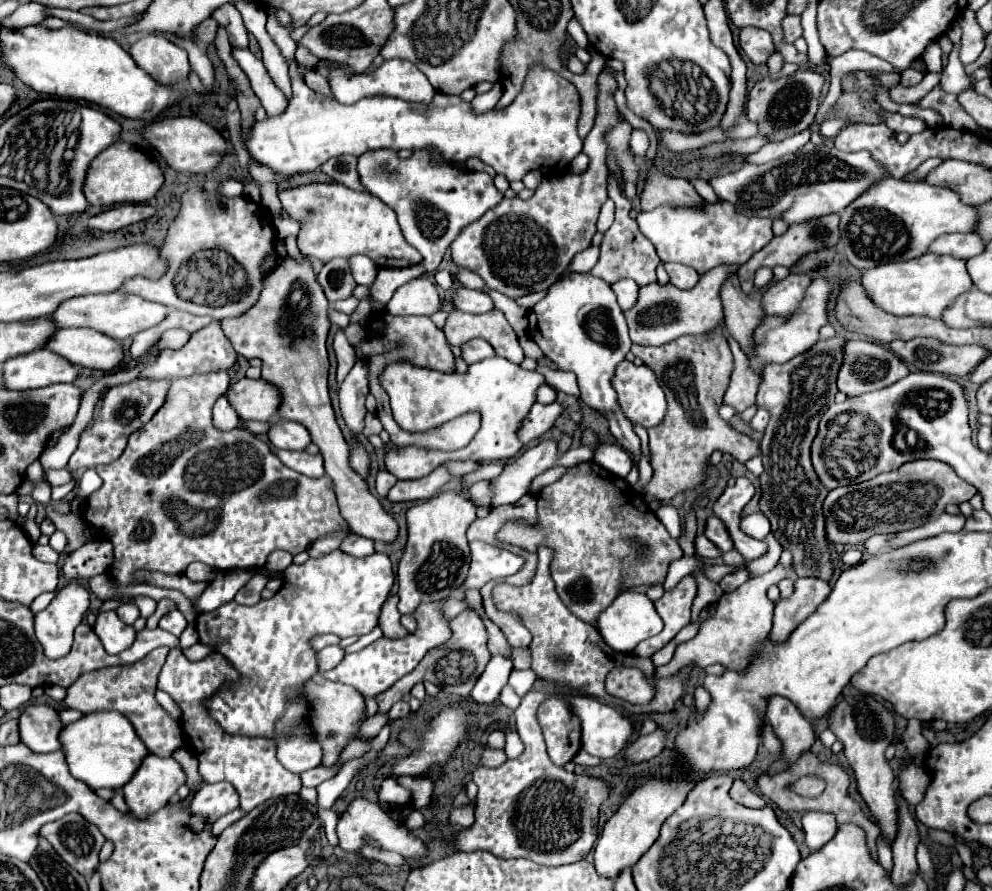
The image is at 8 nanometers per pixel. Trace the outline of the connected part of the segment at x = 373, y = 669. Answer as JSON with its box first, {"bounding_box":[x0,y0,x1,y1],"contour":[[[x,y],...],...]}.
{"bounding_box":[323,602,451,698],"contour":[[[439,602],[421,604],[415,610],[413,616],[417,620],[417,630],[415,632],[411,632],[411,634],[407,634],[403,638],[379,638],[379,640],[371,642],[369,646],[365,646],[363,650],[359,650],[355,654],[347,654],[333,670],[325,672],[323,676],[327,676],[329,680],[335,680],[335,682],[353,686],[365,698],[375,698],[377,694],[385,692],[399,678],[413,672],[415,666],[423,660],[423,656],[431,648],[437,648],[439,644],[445,644],[451,638],[451,628],[447,624],[449,620],[443,614],[443,604],[439,604]]]}

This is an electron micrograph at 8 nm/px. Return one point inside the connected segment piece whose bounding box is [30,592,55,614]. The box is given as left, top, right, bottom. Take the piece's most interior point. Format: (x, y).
(41, 602)

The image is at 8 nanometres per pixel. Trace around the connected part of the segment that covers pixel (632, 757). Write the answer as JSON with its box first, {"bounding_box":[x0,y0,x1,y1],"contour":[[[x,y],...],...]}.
{"bounding_box":[625,728,667,764],"contour":[[[657,728],[651,734],[639,736],[625,750],[627,762],[635,762],[637,764],[637,762],[643,762],[643,760],[649,760],[649,758],[661,754],[663,748],[665,748],[665,740],[667,740],[667,732],[663,728]]]}

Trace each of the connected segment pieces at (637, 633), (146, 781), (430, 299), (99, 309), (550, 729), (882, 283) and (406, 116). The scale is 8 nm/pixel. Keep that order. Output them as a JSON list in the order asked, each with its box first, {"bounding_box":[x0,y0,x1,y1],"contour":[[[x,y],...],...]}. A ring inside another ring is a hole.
[{"bounding_box":[599,590,663,654],"contour":[[[623,590],[615,602],[599,616],[599,634],[603,636],[603,640],[615,650],[615,652],[621,652],[621,654],[631,654],[633,648],[645,640],[645,638],[651,638],[655,634],[659,634],[663,630],[663,622],[653,606],[653,602],[645,596],[645,594],[635,594],[631,590]]]},{"bounding_box":[121,754,185,820],"contour":[[[149,754],[121,792],[129,812],[143,820],[163,808],[181,784],[185,784],[185,772],[177,760]]]},{"bounding_box":[387,278,441,316],"contour":[[[415,278],[401,286],[393,298],[387,302],[387,314],[395,316],[428,316],[441,310],[441,300],[437,288],[427,278]]]},{"bounding_box":[51,292,169,340],"contour":[[[111,292],[111,294],[95,294],[95,296],[77,296],[67,302],[63,302],[51,318],[59,328],[93,328],[107,336],[115,336],[115,340],[127,340],[135,336],[137,332],[143,332],[147,328],[157,326],[165,320],[169,308],[157,302],[143,300],[135,294],[125,292]]]},{"bounding_box":[537,696,581,766],"contour":[[[549,696],[537,710],[547,752],[553,764],[565,766],[581,748],[581,724],[573,710],[555,696]]]},{"bounding_box":[861,254,973,318],"contour":[[[927,254],[915,260],[891,262],[865,270],[861,284],[867,290],[869,298],[885,312],[891,312],[895,316],[917,314],[929,318],[941,318],[941,314],[957,296],[973,288],[971,276],[965,268],[965,260],[939,254]]]},{"bounding_box":[245,59,581,182],"contour":[[[293,59],[289,64],[289,76],[293,84],[293,98],[287,110],[281,116],[267,118],[263,122],[255,122],[251,138],[245,140],[251,158],[259,164],[273,168],[277,174],[299,174],[299,172],[313,172],[331,156],[361,156],[367,150],[377,148],[391,148],[391,150],[431,150],[443,156],[447,162],[465,162],[467,158],[479,158],[481,162],[489,164],[497,174],[503,174],[509,182],[521,180],[531,170],[551,168],[553,172],[567,172],[571,160],[581,152],[581,138],[577,136],[577,118],[579,118],[579,104],[577,104],[577,90],[569,80],[543,68],[541,64],[533,64],[529,68],[527,80],[523,84],[523,92],[507,106],[507,108],[493,108],[489,112],[475,112],[471,102],[463,98],[455,98],[447,106],[429,106],[427,110],[415,106],[413,102],[405,102],[393,96],[375,94],[367,96],[355,104],[339,104],[333,98],[319,96],[307,88],[303,78],[297,74],[298,63]]]}]

